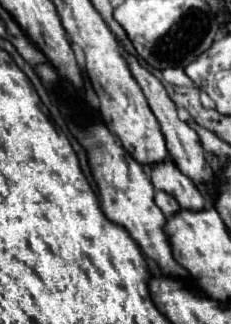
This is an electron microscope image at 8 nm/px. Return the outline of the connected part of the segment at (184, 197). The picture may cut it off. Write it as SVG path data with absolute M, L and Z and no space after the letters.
M173 160L149 164L149 178L157 190L163 190L171 194L179 206L185 206L187 210L203 210L205 208L205 198L203 194L195 188L195 182L187 178Z

